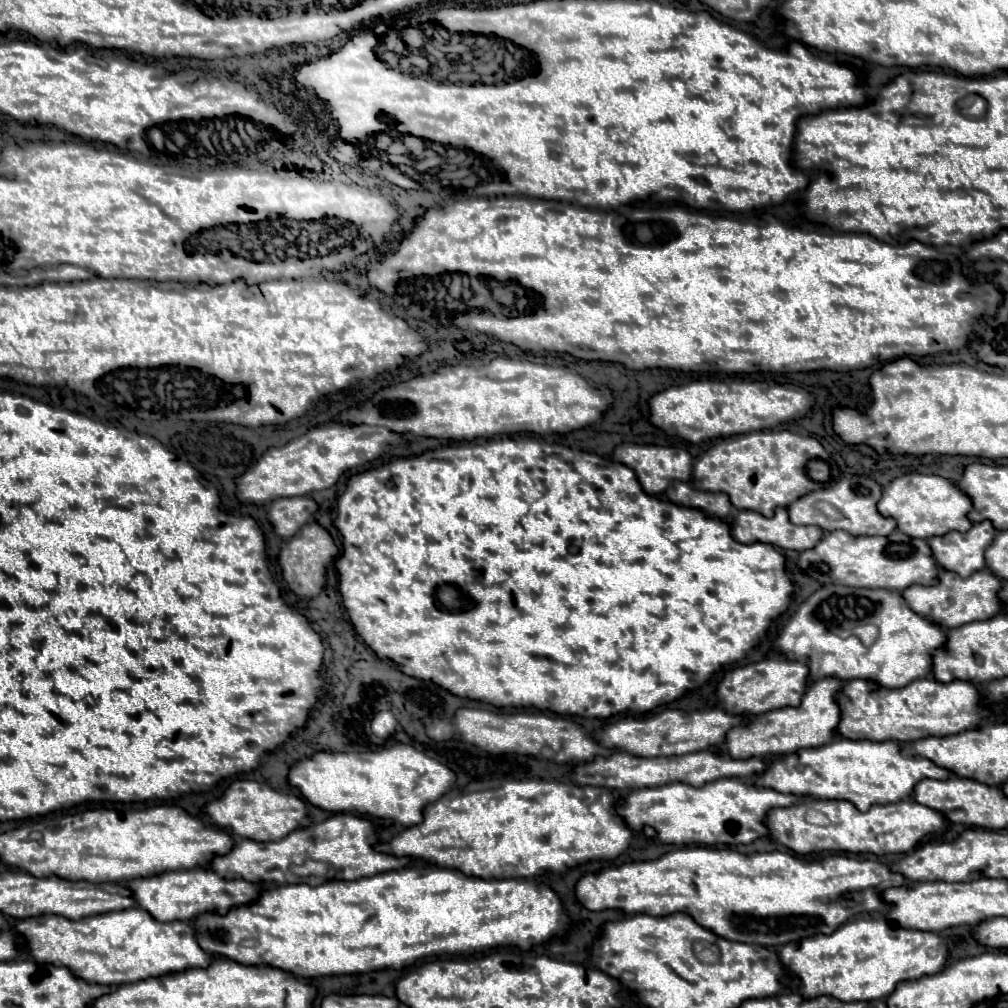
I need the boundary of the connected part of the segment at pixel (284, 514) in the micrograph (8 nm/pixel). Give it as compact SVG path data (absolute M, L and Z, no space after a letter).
M306 496L278 498L268 508L268 520L280 538L292 538L314 512L316 512L316 502Z

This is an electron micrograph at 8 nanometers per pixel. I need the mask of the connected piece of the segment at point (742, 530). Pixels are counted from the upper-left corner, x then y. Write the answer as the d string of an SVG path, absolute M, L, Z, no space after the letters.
M776 508L776 514L766 518L754 510L742 510L732 518L730 532L738 542L772 544L784 550L808 550L824 536L816 526L794 526L788 520L786 508Z

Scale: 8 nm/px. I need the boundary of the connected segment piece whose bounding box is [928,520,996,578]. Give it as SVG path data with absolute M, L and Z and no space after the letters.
M986 520L972 524L968 532L948 532L944 536L934 536L928 540L928 544L932 548L932 556L944 570L966 578L984 570L984 550L992 542L994 534L996 530Z

